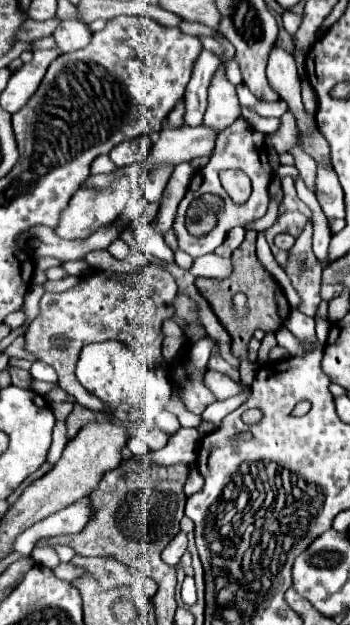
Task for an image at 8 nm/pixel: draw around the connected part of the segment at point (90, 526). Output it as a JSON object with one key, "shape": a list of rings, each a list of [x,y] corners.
{"shape":[[[132,456],[130,460],[124,460],[120,468],[114,468],[104,474],[98,488],[92,492],[92,518],[86,524],[86,528],[80,534],[70,536],[58,536],[40,542],[38,546],[46,544],[64,544],[70,546],[80,556],[102,556],[102,558],[114,558],[126,566],[132,566],[140,570],[142,574],[152,574],[154,564],[162,562],[160,554],[168,546],[168,542],[180,532],[180,518],[184,516],[184,484],[190,474],[190,466],[176,464],[170,466],[170,470],[164,470],[166,466],[148,466],[138,460],[138,456]]]}

